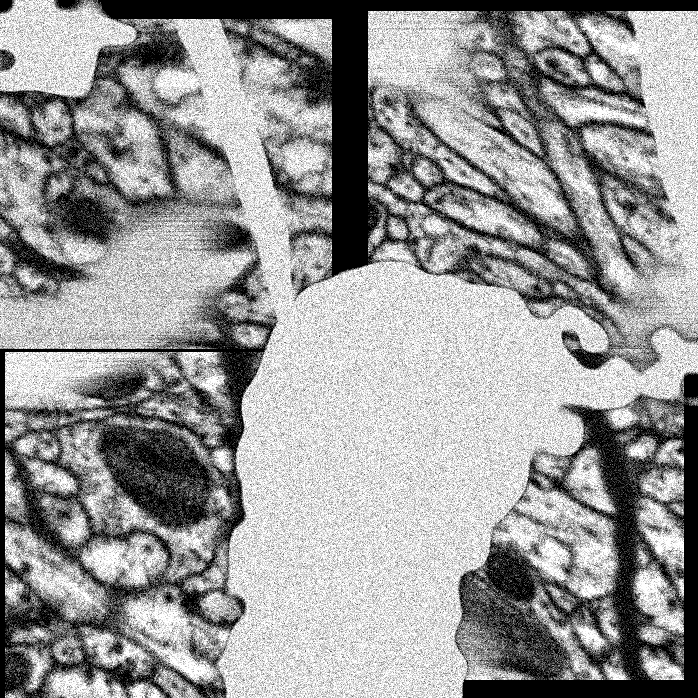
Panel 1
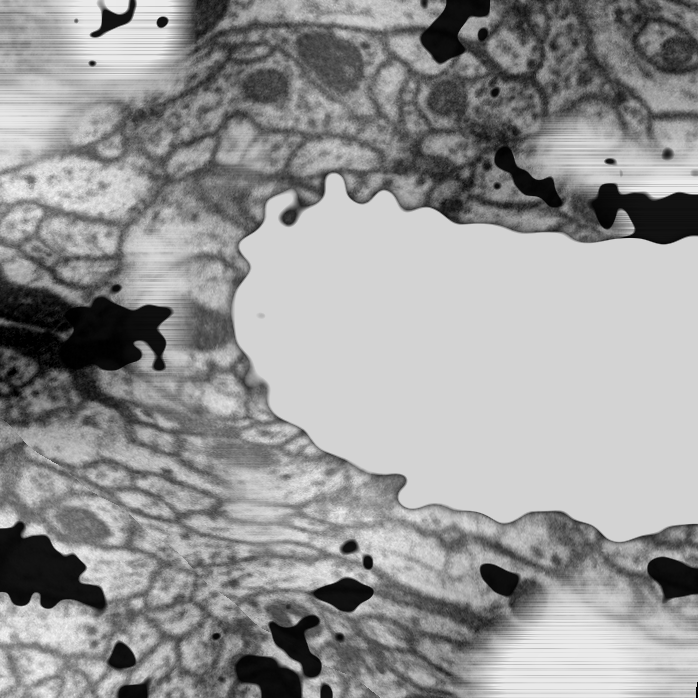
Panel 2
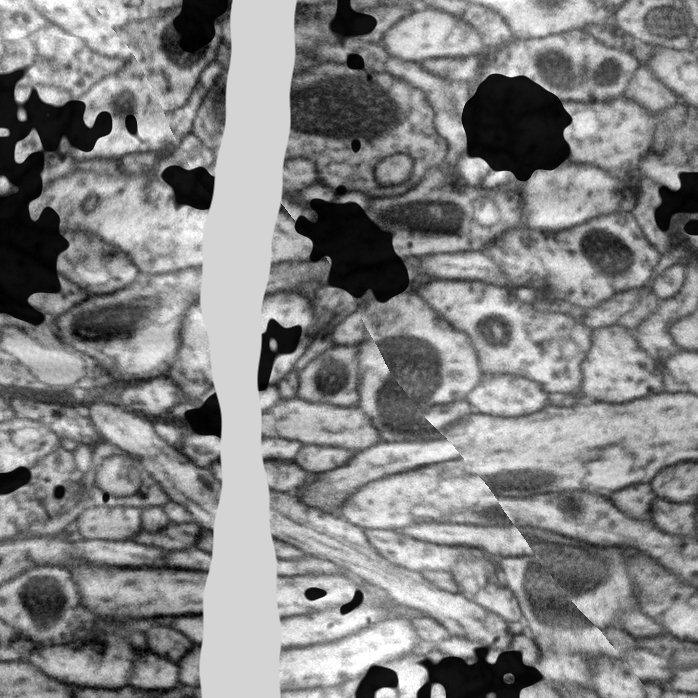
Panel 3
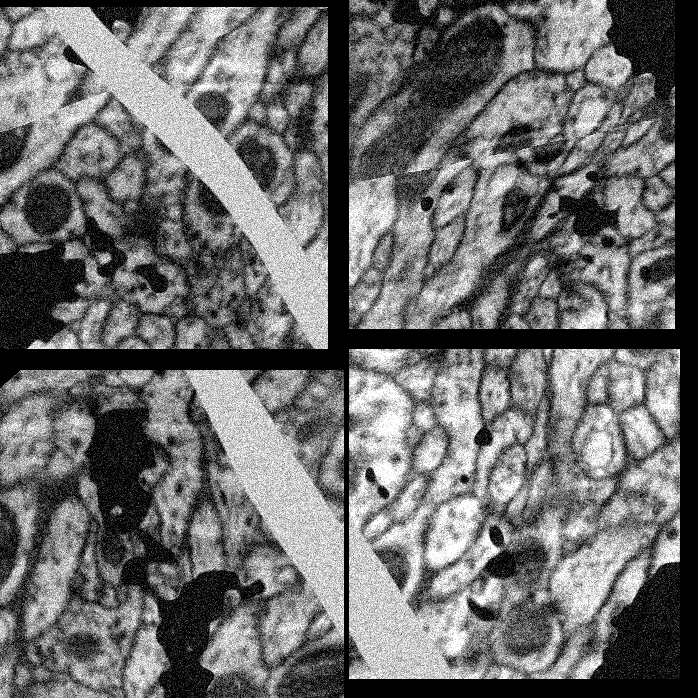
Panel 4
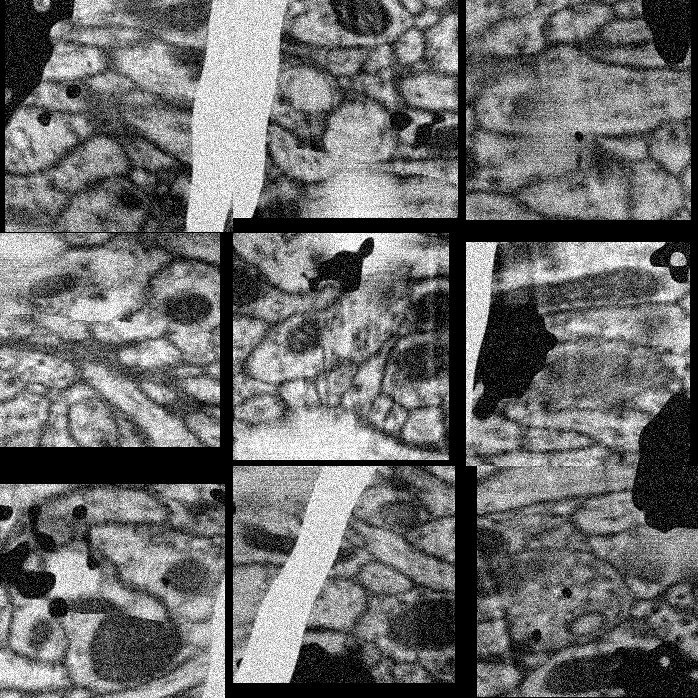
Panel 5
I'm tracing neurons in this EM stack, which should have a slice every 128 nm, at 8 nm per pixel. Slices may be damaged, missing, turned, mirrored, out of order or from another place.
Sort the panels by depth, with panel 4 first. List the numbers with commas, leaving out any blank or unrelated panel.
4, 2, 5, 3, 1

